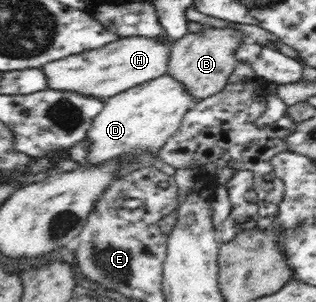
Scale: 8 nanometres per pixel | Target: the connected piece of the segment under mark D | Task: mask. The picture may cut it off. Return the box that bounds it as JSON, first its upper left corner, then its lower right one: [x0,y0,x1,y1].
[84,73,195,178]

